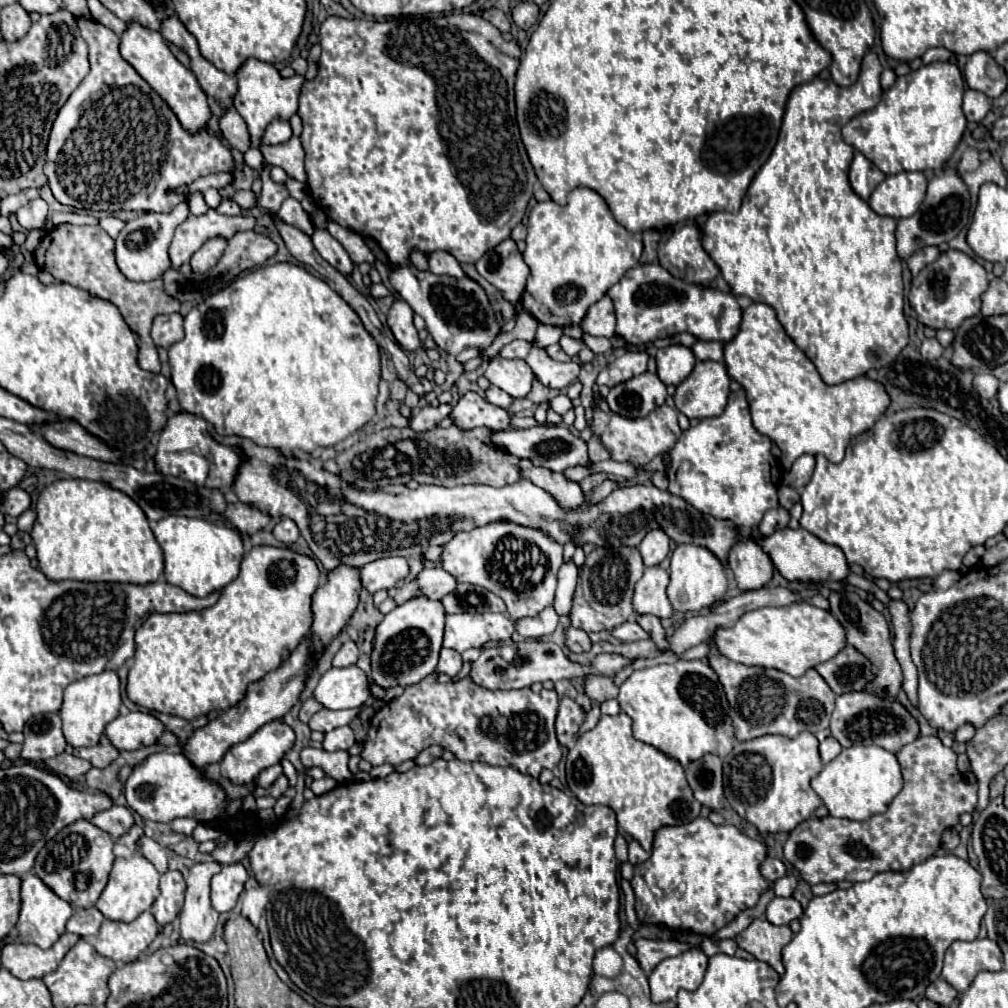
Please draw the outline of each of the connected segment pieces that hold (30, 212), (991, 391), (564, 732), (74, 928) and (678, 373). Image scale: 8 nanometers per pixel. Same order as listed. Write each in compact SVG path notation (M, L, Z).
M34 199L28 205L20 207L16 211L16 217L18 217L18 223L28 231L44 229L46 217L48 217L48 207L46 207L46 203L42 199Z
M976 373L974 375L974 389L986 399L992 399L998 393L998 385L1000 385L1000 381L992 373Z
M562 697L560 705L558 705L558 715L556 715L556 735L562 747L570 745L576 739L576 733L584 721L584 711L582 707L570 699L570 697Z
M90 907L90 909L74 909L72 917L66 923L66 931L76 933L80 937L92 939L92 937L98 935L98 929L100 929L102 921L104 921L104 917L102 917L102 913L96 907Z
M670 345L670 347L658 349L656 365L658 365L658 377L662 383L680 385L694 369L696 357L688 347Z

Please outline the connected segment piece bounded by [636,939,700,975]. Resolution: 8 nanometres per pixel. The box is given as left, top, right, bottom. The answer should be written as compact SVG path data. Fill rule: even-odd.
M638 939L636 941L636 959L640 963L640 967L644 969L646 975L652 973L652 969L674 955L684 953L686 949L700 949L698 945L692 943L680 943L680 941L660 941L660 939Z

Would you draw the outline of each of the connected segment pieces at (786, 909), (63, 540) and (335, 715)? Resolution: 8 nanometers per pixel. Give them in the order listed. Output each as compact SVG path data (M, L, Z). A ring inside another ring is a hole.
M774 897L772 903L770 903L768 909L766 909L766 919L768 919L772 925L788 925L790 921L800 919L802 915L804 915L802 905L800 905L794 897L788 897L788 899Z
M60 479L48 485L36 505L36 523L32 529L32 543L38 551L38 567L50 581L88 581L88 583L132 583L148 585L162 579L164 553L154 539L144 511L122 491L112 489L100 481Z
M320 709L312 719L310 719L310 729L328 733L340 725L348 725L360 709L346 709L346 711L330 711L330 709Z

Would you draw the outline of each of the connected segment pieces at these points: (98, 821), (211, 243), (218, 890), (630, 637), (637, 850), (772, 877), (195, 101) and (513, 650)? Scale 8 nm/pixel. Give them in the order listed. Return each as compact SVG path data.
M112 805L110 809L104 809L104 811L96 813L90 823L96 825L98 829L106 831L112 837L120 837L122 833L126 833L132 827L134 819L132 819L132 813L126 807Z
M212 237L208 239L194 255L192 255L192 271L194 273L206 273L212 269L218 261L218 257L224 253L228 241L224 237Z
M242 863L224 865L222 871L212 877L212 907L218 913L230 911L236 905L238 895L242 893L246 881L248 873L242 867Z
M630 619L618 627L614 627L610 631L616 639L620 639L622 643L630 643L630 641L638 641L638 639L648 639L648 633L638 625L638 621Z
M632 841L628 847L630 847L630 863L636 865L636 863L642 863L642 861L648 859L648 853L640 847L638 841Z
M768 857L764 863L762 863L762 875L768 879L768 881L776 881L780 877L786 875L786 865L780 861L780 859L774 859L774 857Z
M128 21L126 31L120 35L120 55L126 59L136 73L174 109L178 121L182 121L182 127L190 133L196 133L198 129L206 127L206 121L210 119L210 109L206 103L206 93L198 85L198 79L190 69L186 69L170 51L160 31L148 29L140 25L138 21Z
M522 641L522 643L512 643L506 647L496 647L496 649L482 649L480 657L474 661L470 669L470 679L482 689L522 689L530 687L532 683L540 681L560 681L560 679L570 679L570 677L582 677L582 673L606 673L614 675L622 667L626 667L630 659L618 657L618 655L602 655L596 657L596 661L590 667L582 667L574 661L570 661L564 651L552 643L552 641Z

